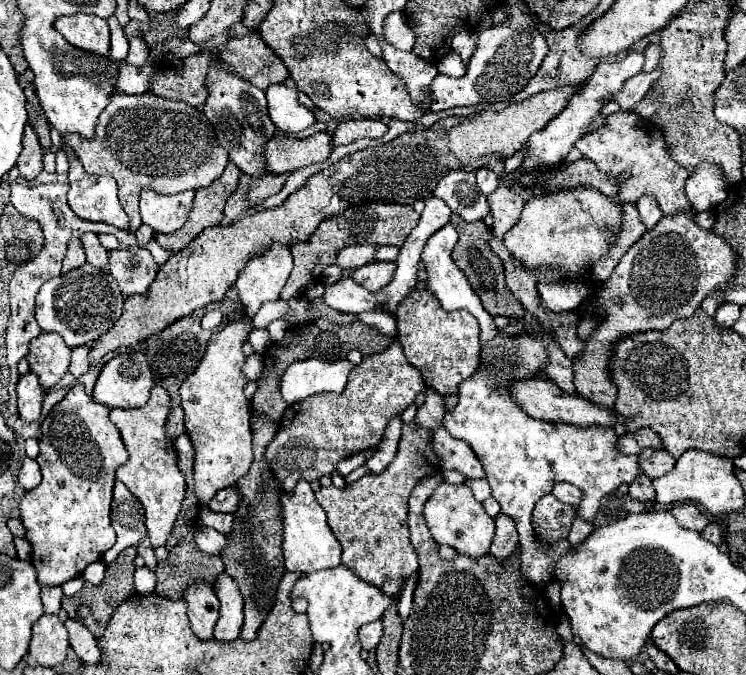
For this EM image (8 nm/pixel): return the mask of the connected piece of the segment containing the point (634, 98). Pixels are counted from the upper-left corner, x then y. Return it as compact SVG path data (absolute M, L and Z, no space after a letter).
M653 70L653 72L649 72L649 74L643 74L643 72L641 72L641 74L637 74L637 76L629 78L629 80L623 84L621 92L613 94L611 100L615 100L615 102L621 106L621 110L633 110L633 108L643 100L643 96L649 92L653 80L657 80L657 74L661 74L661 72L659 72L659 70Z

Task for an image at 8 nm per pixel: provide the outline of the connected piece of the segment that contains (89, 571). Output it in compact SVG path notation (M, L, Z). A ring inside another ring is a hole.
M101 560L89 564L89 568L85 568L85 572L81 574L89 584L99 584L103 580L103 574L105 574L105 564Z

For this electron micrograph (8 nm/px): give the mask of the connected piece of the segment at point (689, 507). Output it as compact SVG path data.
M677 504L677 506L671 506L669 512L687 530L701 532L709 524L709 518L697 506L693 506L693 504Z

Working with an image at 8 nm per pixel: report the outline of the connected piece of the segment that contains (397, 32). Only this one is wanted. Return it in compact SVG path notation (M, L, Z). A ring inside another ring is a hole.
M403 12L389 14L385 18L383 28L385 28L385 38L389 40L389 44L393 44L399 50L411 52L411 48L413 48L413 32L411 32L411 28L405 22Z

